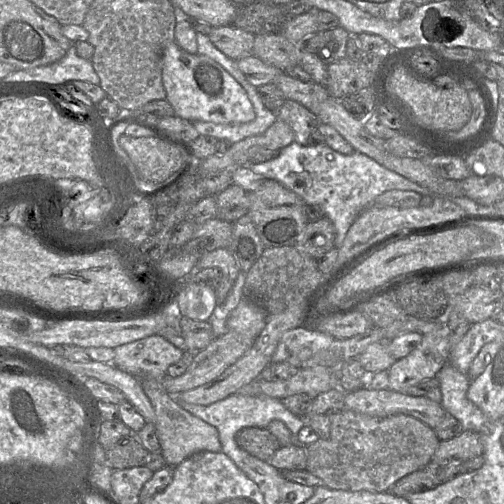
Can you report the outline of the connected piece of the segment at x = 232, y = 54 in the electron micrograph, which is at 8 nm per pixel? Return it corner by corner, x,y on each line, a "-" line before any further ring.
233,25
213,27
208,37
221,52
235,61
253,55
255,35

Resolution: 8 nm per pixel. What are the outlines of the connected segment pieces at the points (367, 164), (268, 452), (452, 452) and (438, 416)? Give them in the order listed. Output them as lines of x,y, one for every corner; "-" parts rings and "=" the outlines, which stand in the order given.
293,141
281,150
277,158
259,164
247,162
243,166
262,175
265,179
279,182
297,194
306,205
319,206
324,217
327,217
335,227
335,247
338,249
341,247
357,214
369,202
384,192
409,190
422,196
441,196
435,195
406,177
386,169
365,154
354,151
350,155
343,155
331,149
325,143
309,146
=
255,426
240,429
235,435
235,441
248,454
266,462
281,446
268,428
=
463,431
452,439
441,441
430,461
444,467
454,460
468,460
482,456
483,452
484,447
478,433
=
368,388
347,392
344,397
344,409
379,418
404,414
421,421
431,429
441,422
446,413
441,404
426,396
418,397
389,389

